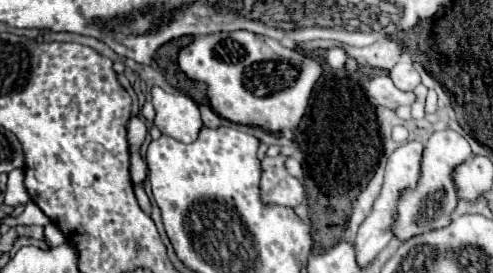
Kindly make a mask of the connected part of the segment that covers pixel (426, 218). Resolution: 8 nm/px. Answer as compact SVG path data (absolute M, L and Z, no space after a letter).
M437 131L431 135L431 139L425 145L423 151L423 163L421 163L421 179L415 191L405 191L401 201L399 201L399 215L393 225L393 233L401 239L407 241L413 235L439 229L451 223L451 213L457 207L457 193L451 181L451 171L457 167L461 161L471 157L471 147L463 135L457 131Z

